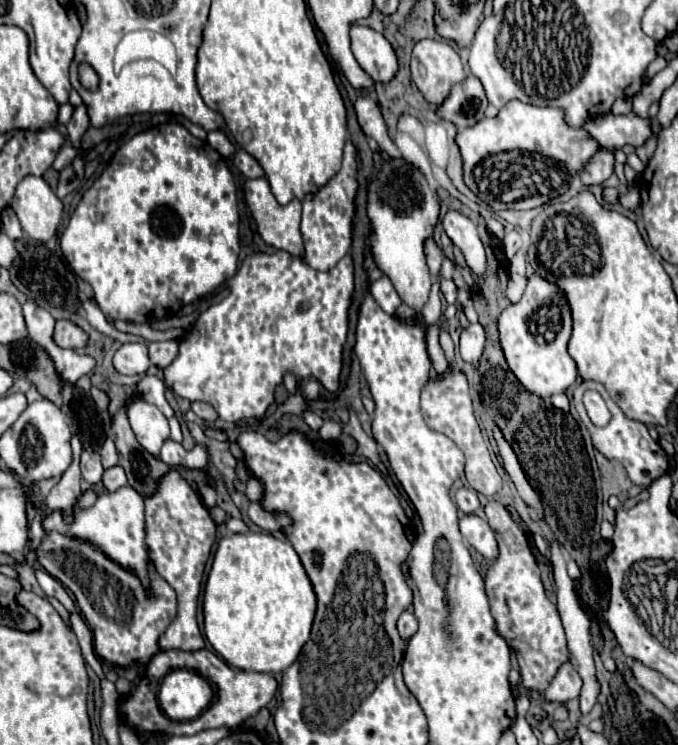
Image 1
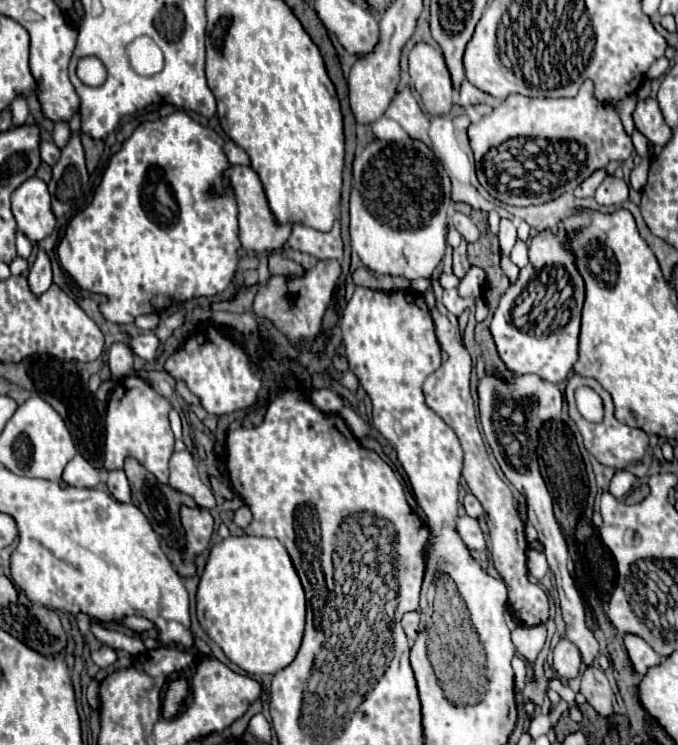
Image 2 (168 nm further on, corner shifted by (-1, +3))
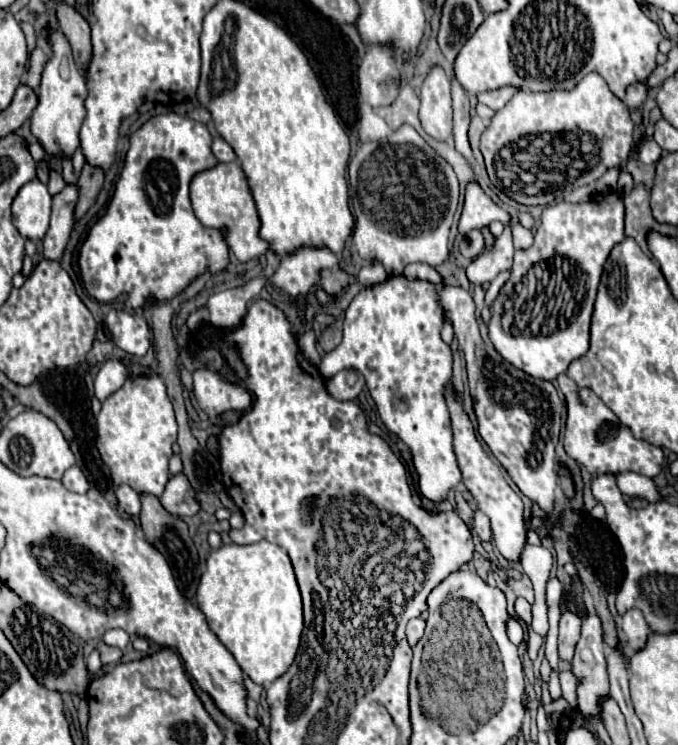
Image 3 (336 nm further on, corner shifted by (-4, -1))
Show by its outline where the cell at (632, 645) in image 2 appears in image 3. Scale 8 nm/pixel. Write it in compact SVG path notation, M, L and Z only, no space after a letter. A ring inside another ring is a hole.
M637 609L625 611L619 625L621 625L621 631L627 637L629 647L633 651L637 651L637 649L641 649L645 645L647 635L649 635L649 625L645 623L645 617L641 615L641 611L637 611Z

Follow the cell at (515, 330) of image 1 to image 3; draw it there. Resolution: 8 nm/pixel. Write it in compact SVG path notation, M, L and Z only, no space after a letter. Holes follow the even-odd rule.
M617 191L597 193L587 203L561 201L543 209L533 245L515 251L511 277L491 305L489 339L505 361L531 377L553 381L573 359L587 353L597 285L609 251L625 239L623 219L625 207ZM523 275L535 277L535 285L527 287ZM507 307L517 307L519 313L509 315Z

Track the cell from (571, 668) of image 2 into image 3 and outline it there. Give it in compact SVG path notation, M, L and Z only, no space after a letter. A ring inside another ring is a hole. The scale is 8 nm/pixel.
M563 611L559 619L559 657L565 661L573 659L575 645L581 633L581 617L573 611Z

